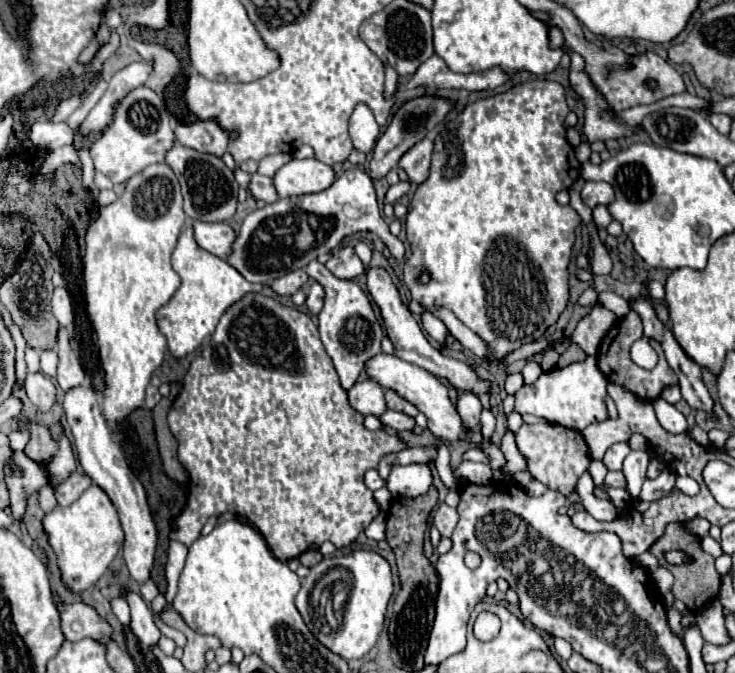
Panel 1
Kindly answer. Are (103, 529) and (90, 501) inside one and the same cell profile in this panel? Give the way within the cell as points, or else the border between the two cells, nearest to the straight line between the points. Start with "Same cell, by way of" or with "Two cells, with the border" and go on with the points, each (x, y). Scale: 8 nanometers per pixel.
Same cell, by way of (100, 515)

